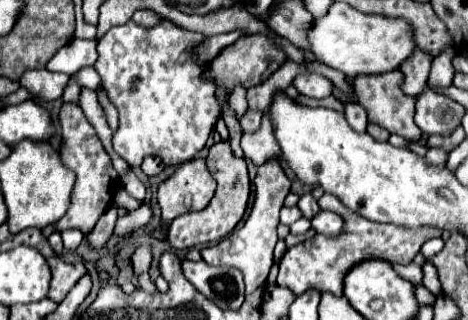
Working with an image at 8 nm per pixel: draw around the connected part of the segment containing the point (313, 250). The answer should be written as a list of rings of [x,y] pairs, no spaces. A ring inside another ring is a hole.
[[[324,193],[318,200],[318,205],[321,210],[333,211],[343,218],[344,232],[339,236],[315,234],[313,238],[285,252],[285,256],[279,262],[277,284],[283,288],[289,288],[295,296],[307,290],[343,296],[343,278],[353,266],[365,260],[385,260],[391,264],[409,264],[413,262],[415,254],[421,250],[421,246],[427,240],[441,236],[441,230],[435,227],[407,229],[401,226],[381,226],[377,222],[369,222],[367,218],[361,218],[361,214],[349,210],[337,197],[329,193]]]

